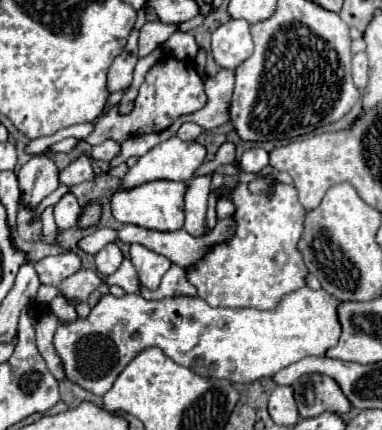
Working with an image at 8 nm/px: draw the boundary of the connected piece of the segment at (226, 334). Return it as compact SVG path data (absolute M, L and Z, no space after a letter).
M304 286L304 288L300 288L300 290L296 290L296 292L288 294L288 296L284 296L282 302L280 302L280 306L276 306L276 310L256 310L256 308L212 308L212 306L208 306L200 296L174 296L174 298L162 298L162 300L144 300L140 294L124 294L122 298L116 298L116 296L112 296L112 294L104 294L104 296L96 302L96 306L90 310L88 318L84 318L84 320L82 320L82 318L76 318L76 320L70 322L70 324L58 322L58 330L56 330L56 334L54 334L54 350L56 350L56 354L58 354L60 360L62 360L64 374L66 374L66 378L68 378L68 382L72 382L72 384L76 384L76 386L80 386L80 388L84 388L84 390L96 394L96 396L104 396L104 394L112 388L112 384L116 382L116 378L120 376L120 372L128 366L128 362L130 362L136 354L140 354L142 350L152 348L152 346L162 348L162 352L164 352L168 358L172 358L172 360L174 360L176 364L180 364L180 366L190 368L190 370L196 372L198 376L226 378L226 380L230 380L230 382L248 384L248 382L254 382L254 380L258 380L258 378L274 376L278 370L282 370L282 368L286 368L286 366L290 366L290 364L294 364L294 362L298 362L298 360L302 360L302 358L306 358L306 356L322 356L324 350L328 350L328 346L336 346L336 338L340 338L340 322L336 322L336 306L338 306L338 304L340 304L340 300L332 298L326 290L312 290L312 288L308 288L308 286Z

